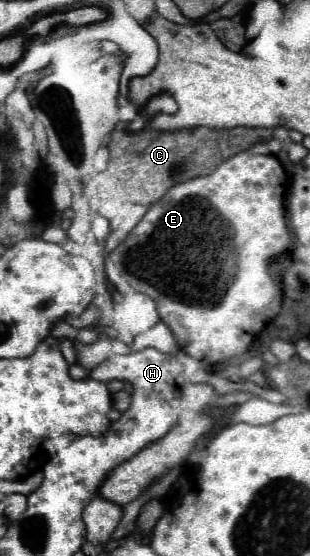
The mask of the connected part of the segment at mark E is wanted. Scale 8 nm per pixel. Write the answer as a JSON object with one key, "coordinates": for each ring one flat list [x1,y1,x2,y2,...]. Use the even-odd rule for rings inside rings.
{"coordinates":[[239,152,233,158,225,160,213,174,209,176,199,176,193,178,189,182,177,184,173,186,157,204,153,204,149,208,149,212,143,216,143,220,133,228,133,232,125,238,125,242,121,242,113,252,109,252,109,256,105,258,105,276,109,280,109,286,115,288,117,292,121,292,123,296,133,294,133,292,141,292,153,298,153,302,157,304,159,316,161,320,171,328,171,332,175,334,175,340,179,344,179,348,197,360,207,360,209,364,217,364,223,362,227,358,239,356,243,352,247,352,247,348,251,346,251,342,255,340,255,336,263,330,263,326,273,320,279,310,281,310,281,288,271,280,271,276,267,274,267,262,275,256,279,256,281,252,291,248,291,238,287,232,287,222,285,222,285,210,283,210,283,192,285,192,285,172,281,162,267,154,267,156,257,156,251,152]]}

